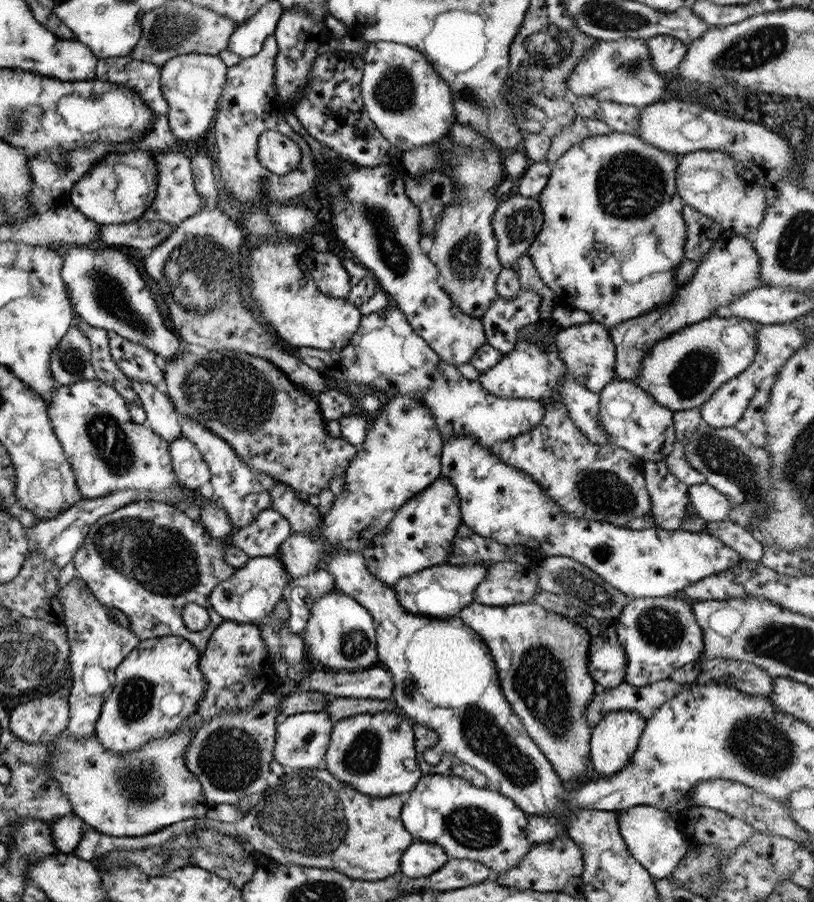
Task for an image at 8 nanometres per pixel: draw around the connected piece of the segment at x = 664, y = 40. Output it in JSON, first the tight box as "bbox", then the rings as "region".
{"bbox":[644,35,686,76],"region":[[[655,35],[644,39],[650,56],[650,66],[661,76],[675,69],[686,51],[685,43],[672,36]]]}

